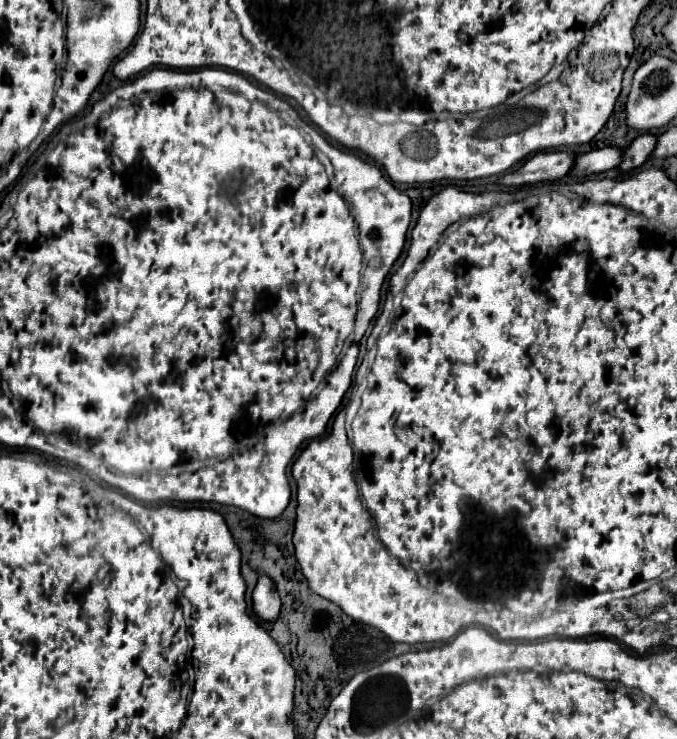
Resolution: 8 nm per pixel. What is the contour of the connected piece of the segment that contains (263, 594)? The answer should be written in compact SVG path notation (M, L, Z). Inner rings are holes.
M260 576L252 600L254 600L252 608L254 608L254 614L258 618L262 618L264 622L274 622L278 618L282 602L280 602L280 596L274 590L274 584L270 582L270 578Z

